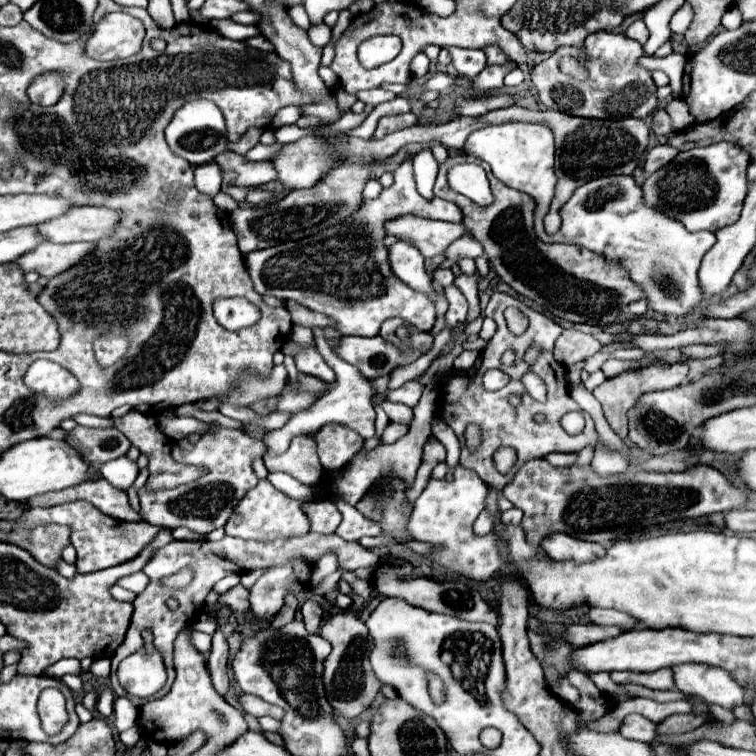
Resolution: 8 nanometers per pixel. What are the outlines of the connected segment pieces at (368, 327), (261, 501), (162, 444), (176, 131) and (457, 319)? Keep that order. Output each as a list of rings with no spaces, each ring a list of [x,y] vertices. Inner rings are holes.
[[[406,156],[406,160],[394,170],[394,184],[390,188],[384,188],[382,194],[376,200],[364,200],[362,208],[346,220],[346,224],[336,224],[334,228],[328,228],[326,232],[318,232],[306,240],[298,242],[286,242],[280,246],[272,246],[266,250],[254,250],[244,256],[248,274],[254,282],[254,290],[262,296],[276,296],[280,300],[294,300],[302,306],[306,306],[312,312],[320,312],[328,316],[330,320],[336,322],[336,330],[340,334],[356,334],[356,336],[376,336],[382,322],[388,318],[402,318],[408,324],[416,326],[422,332],[430,332],[434,322],[436,322],[436,306],[430,300],[428,294],[418,292],[406,284],[402,284],[388,266],[386,260],[386,246],[382,244],[386,232],[384,224],[386,218],[398,218],[404,214],[414,214],[430,220],[444,220],[444,222],[460,222],[462,212],[454,202],[446,202],[442,198],[432,198],[424,200],[416,192],[416,182],[414,182],[414,172],[412,172],[412,156]]]
[[[260,480],[256,488],[246,492],[240,504],[234,508],[234,514],[226,522],[224,530],[228,536],[238,536],[244,540],[276,540],[280,536],[302,536],[310,530],[310,520],[304,512],[304,504],[310,500],[296,500],[278,492],[268,480]]]
[[[130,410],[128,414],[119,418],[110,418],[112,420],[112,426],[118,428],[128,440],[131,445],[136,448],[140,448],[142,454],[148,456],[148,470],[150,470],[150,478],[146,482],[148,488],[174,488],[174,486],[180,486],[180,484],[186,484],[186,482],[192,482],[196,478],[202,476],[202,472],[194,466],[186,466],[186,464],[178,464],[172,460],[170,456],[170,438],[164,436],[156,424],[154,424],[154,418],[148,414],[142,414],[136,410]]]
[[[188,100],[184,106],[180,106],[170,124],[166,126],[166,142],[170,146],[170,150],[174,154],[178,154],[180,158],[188,160],[194,166],[212,162],[214,156],[222,150],[226,150],[226,126],[224,126],[224,116],[220,112],[220,108],[210,102],[210,100]]]
[[[452,284],[446,286],[446,298],[448,298],[448,312],[446,312],[446,324],[456,328],[460,324],[466,322],[466,312],[468,312],[468,302],[464,298],[464,294]]]

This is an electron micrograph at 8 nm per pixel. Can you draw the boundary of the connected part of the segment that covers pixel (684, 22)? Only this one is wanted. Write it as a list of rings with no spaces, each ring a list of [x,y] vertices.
[[[684,4],[680,10],[676,10],[674,16],[672,16],[672,20],[670,20],[670,30],[674,34],[684,32],[686,28],[688,28],[688,4]]]

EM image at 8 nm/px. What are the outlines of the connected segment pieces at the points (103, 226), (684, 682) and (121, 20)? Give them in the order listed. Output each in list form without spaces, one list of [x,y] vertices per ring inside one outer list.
[[[70,208],[66,214],[38,224],[38,234],[54,244],[96,242],[114,232],[118,212],[108,208]]]
[[[690,662],[672,666],[672,672],[674,686],[688,696],[700,696],[704,702],[720,704],[724,708],[742,704],[744,692],[724,668]]]
[[[106,14],[86,42],[86,54],[94,60],[122,60],[140,52],[144,26],[128,14]]]

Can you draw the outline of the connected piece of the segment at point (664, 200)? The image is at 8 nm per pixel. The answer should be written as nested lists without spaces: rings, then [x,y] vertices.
[[[718,142],[704,148],[680,152],[666,168],[660,168],[646,178],[642,190],[646,204],[680,220],[688,230],[716,232],[722,226],[734,224],[740,216],[746,198],[746,168],[750,154],[732,142]]]

